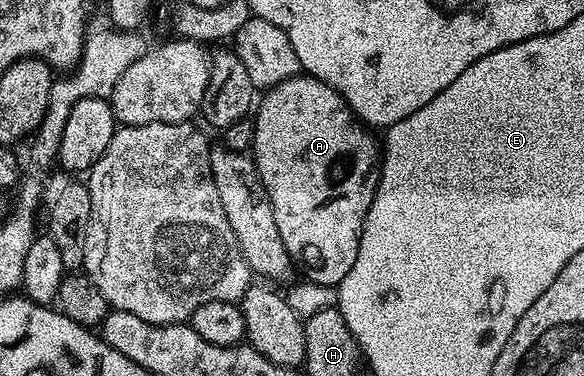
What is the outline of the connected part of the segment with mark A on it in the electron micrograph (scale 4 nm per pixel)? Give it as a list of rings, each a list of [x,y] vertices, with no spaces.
[[[292,74],[287,80],[277,82],[274,87],[267,89],[263,93],[264,101],[259,101],[258,107],[254,112],[254,134],[250,145],[250,155],[256,163],[256,170],[260,175],[262,186],[270,198],[270,206],[274,210],[274,222],[278,222],[278,234],[282,234],[282,242],[290,254],[293,265],[297,269],[304,271],[303,279],[310,283],[338,286],[346,274],[354,266],[358,258],[360,249],[360,236],[363,233],[364,219],[367,216],[367,210],[372,205],[372,199],[375,196],[376,184],[379,181],[380,166],[382,157],[382,148],[371,131],[365,125],[357,120],[356,115],[352,113],[350,105],[337,94],[330,86],[326,86],[320,80],[307,74]]]

